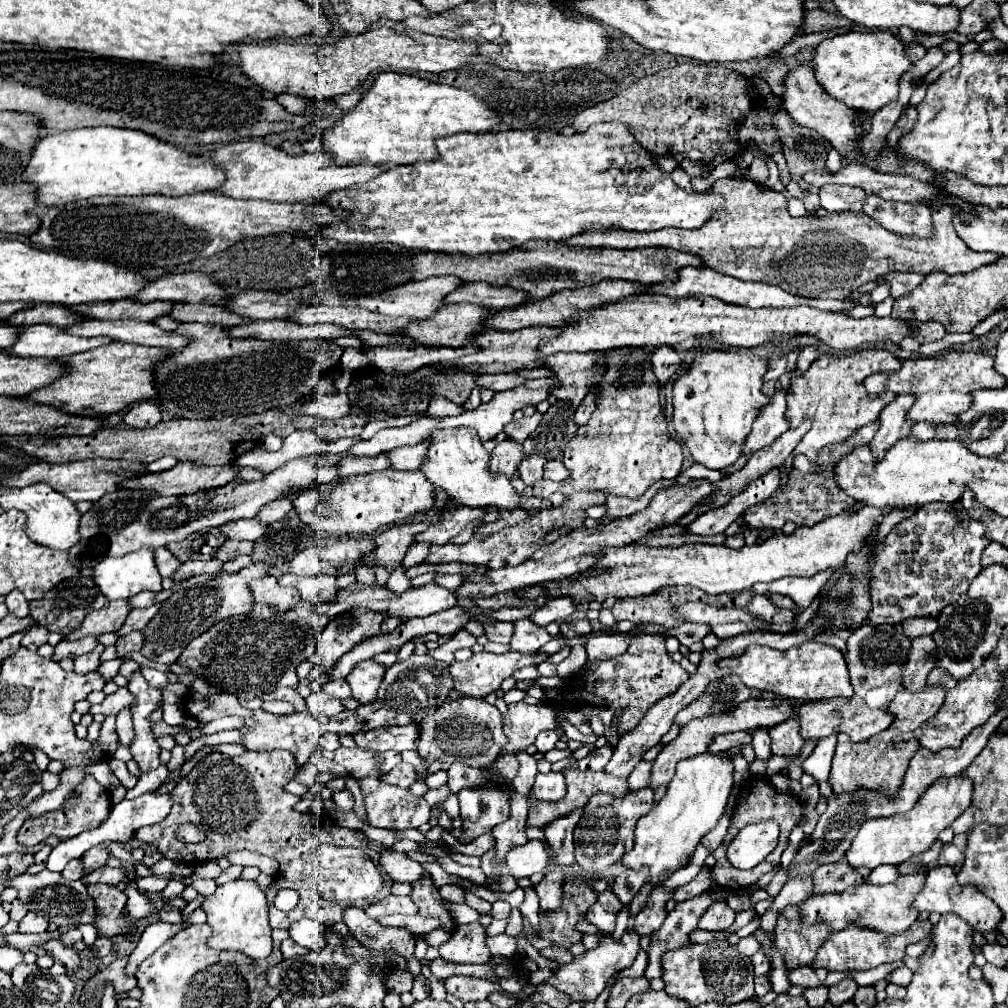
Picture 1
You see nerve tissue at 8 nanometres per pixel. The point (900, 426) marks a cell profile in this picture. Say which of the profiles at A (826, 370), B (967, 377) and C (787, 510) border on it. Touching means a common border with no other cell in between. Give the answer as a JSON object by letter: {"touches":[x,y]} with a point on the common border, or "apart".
{"A":{"touches":[884,407]},"B":{"touches":[909,408]},"C":{"touches":[874,433]}}

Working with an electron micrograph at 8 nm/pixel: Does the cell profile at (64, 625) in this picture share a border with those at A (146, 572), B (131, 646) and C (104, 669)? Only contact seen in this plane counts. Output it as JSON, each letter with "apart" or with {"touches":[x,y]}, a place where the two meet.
{"A":{"touches":[99,590]},"B":"apart","C":"apart"}

